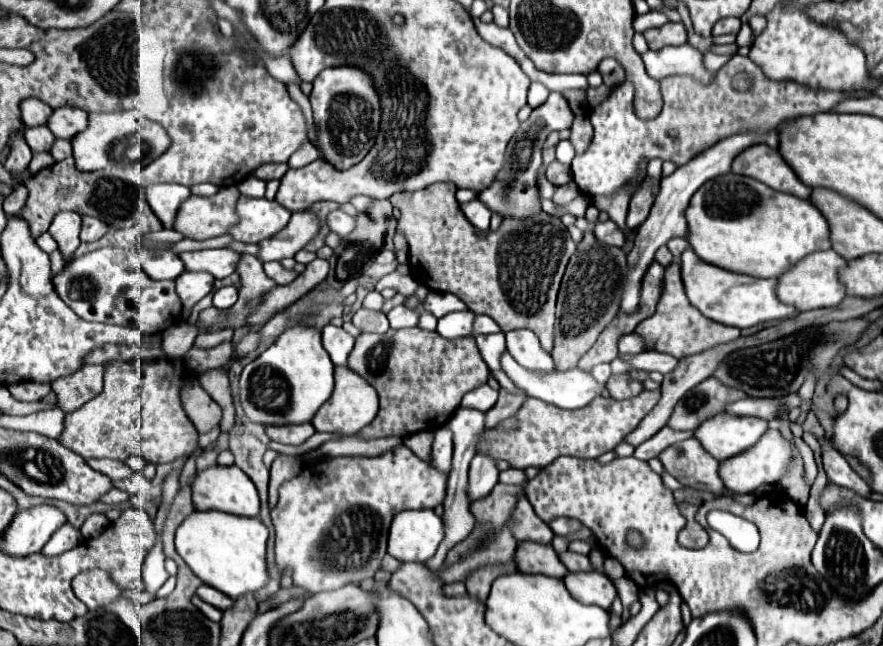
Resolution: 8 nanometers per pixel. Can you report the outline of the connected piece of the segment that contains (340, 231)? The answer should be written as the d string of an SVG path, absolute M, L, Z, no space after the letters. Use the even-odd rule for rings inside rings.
M333 211L329 217L327 217L327 225L331 231L335 231L339 237L345 237L349 235L353 229L355 229L355 217L349 217L345 215L343 211Z

